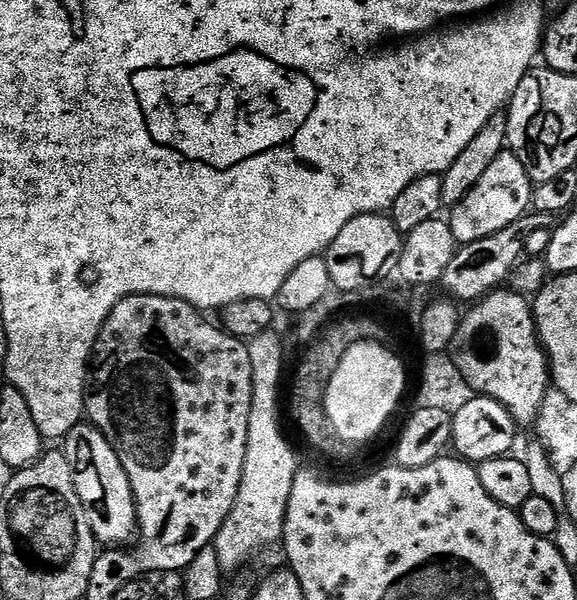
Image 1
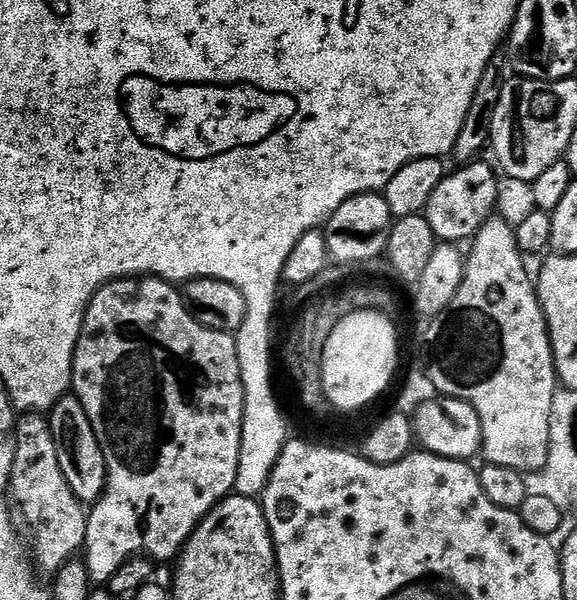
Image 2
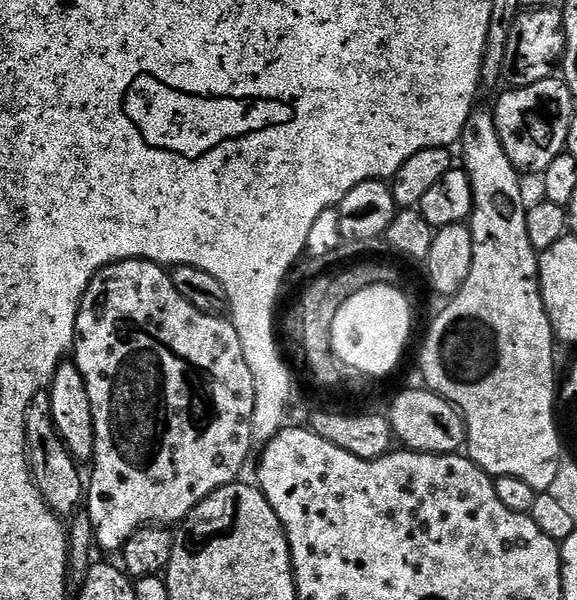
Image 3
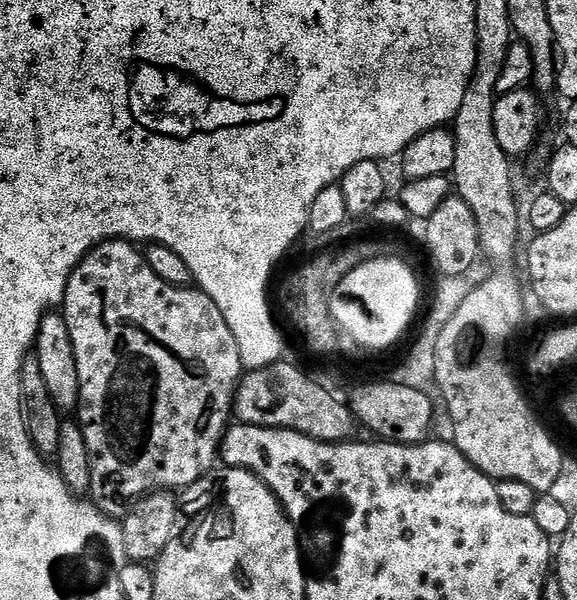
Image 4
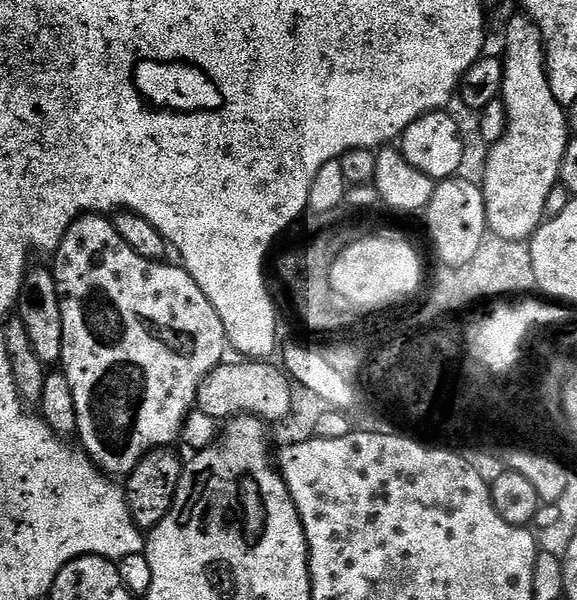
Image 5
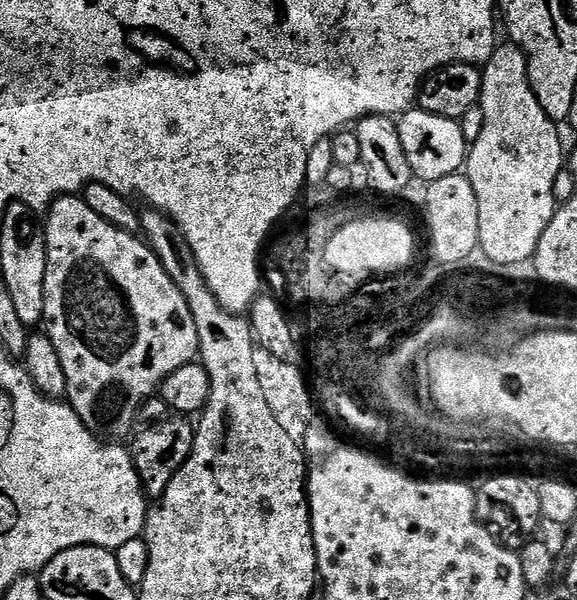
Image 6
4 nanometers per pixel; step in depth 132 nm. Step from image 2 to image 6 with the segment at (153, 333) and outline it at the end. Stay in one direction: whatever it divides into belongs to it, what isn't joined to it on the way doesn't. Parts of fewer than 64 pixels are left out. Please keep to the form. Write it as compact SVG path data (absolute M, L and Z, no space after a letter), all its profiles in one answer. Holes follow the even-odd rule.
M76 194L59 196L57 200L53 200L51 206L46 210L47 216L48 221L45 219L42 224L46 242L46 290L44 291L46 306L44 307L43 323L46 325L50 342L54 342L54 346L58 350L58 358L61 360L62 370L66 374L66 390L68 391L66 400L76 411L78 418L82 418L84 425L96 436L108 442L120 442L133 435L137 420L132 417L132 413L140 412L143 409L143 404L151 396L155 397L159 393L160 383L170 374L174 374L174 370L178 370L178 366L186 366L199 357L198 326L194 326L194 314L190 314L190 306L186 302L182 290L178 290L174 278L170 278L170 274L166 274L156 253L139 235L118 230L118 226L110 226L110 222L106 222L106 218L98 218L98 214L94 214L94 210L90 210L90 206L86 206L86 202Z

